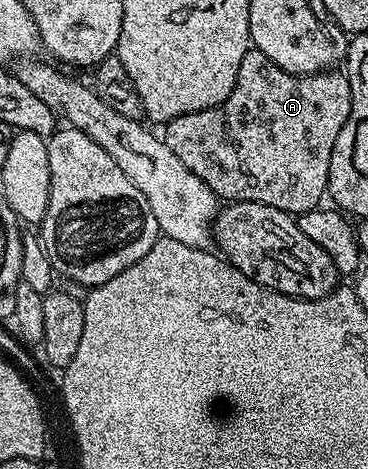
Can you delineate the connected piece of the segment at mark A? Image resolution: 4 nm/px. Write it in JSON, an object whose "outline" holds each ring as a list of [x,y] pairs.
{"outline":[[[251,47],[250,51],[244,54],[244,62],[240,62],[240,74],[236,78],[236,86],[232,90],[232,94],[228,94],[226,101],[215,108],[184,114],[180,118],[170,121],[165,125],[164,139],[172,150],[172,154],[176,154],[176,158],[180,158],[180,162],[184,162],[184,166],[188,166],[188,170],[192,170],[192,174],[196,174],[196,178],[200,178],[200,182],[204,182],[204,186],[208,186],[208,190],[212,190],[219,201],[263,203],[265,206],[274,206],[278,210],[289,212],[291,216],[297,218],[302,213],[311,212],[313,208],[319,207],[323,203],[330,182],[332,146],[336,146],[336,138],[340,134],[340,130],[344,130],[344,122],[348,122],[348,114],[351,110],[352,94],[345,71],[327,70],[314,72],[310,76],[294,76],[290,72],[280,70],[280,66],[276,66],[276,62],[269,60],[258,48]]]}

